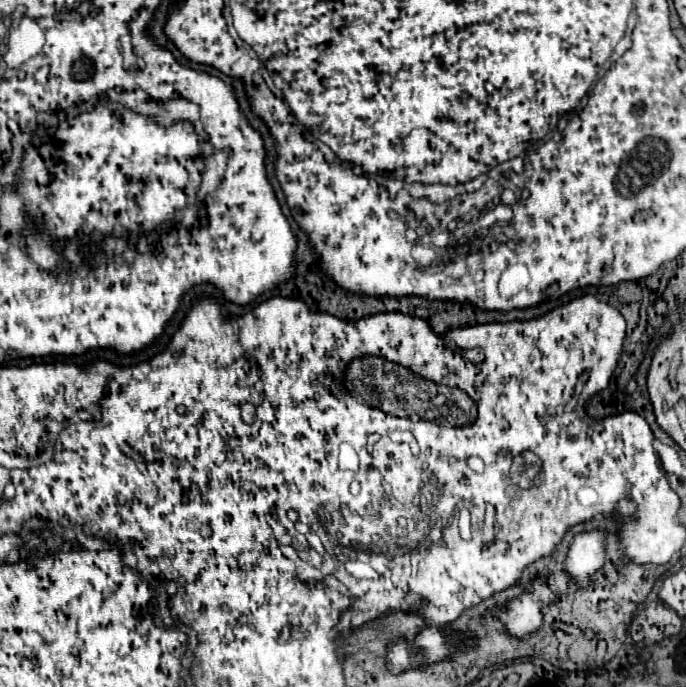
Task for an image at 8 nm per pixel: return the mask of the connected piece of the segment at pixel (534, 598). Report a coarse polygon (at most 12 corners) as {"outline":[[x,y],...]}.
{"outline":[[542,581],[498,613],[512,635],[540,627],[542,605],[554,599]]}

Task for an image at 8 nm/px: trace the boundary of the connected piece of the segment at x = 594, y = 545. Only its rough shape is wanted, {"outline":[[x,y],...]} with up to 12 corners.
{"outline":[[576,535],[566,571],[576,583],[604,563],[604,535]]}

